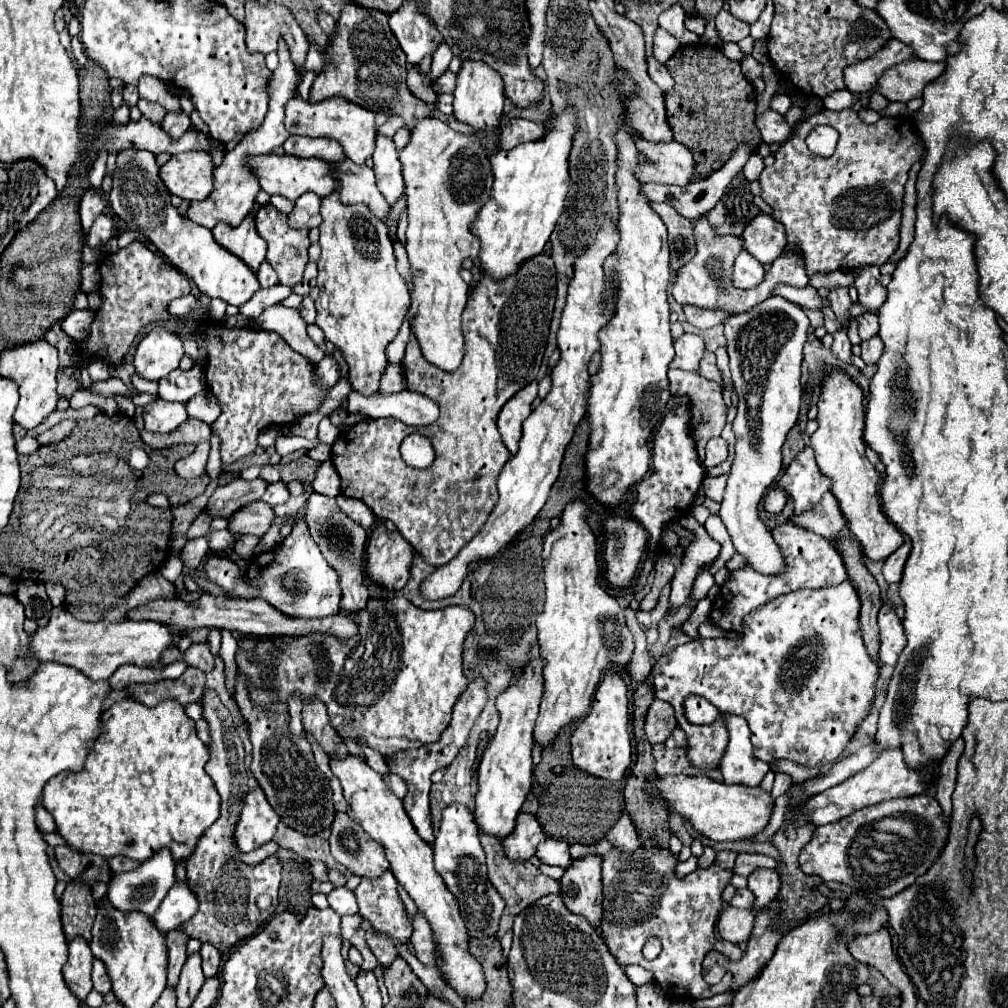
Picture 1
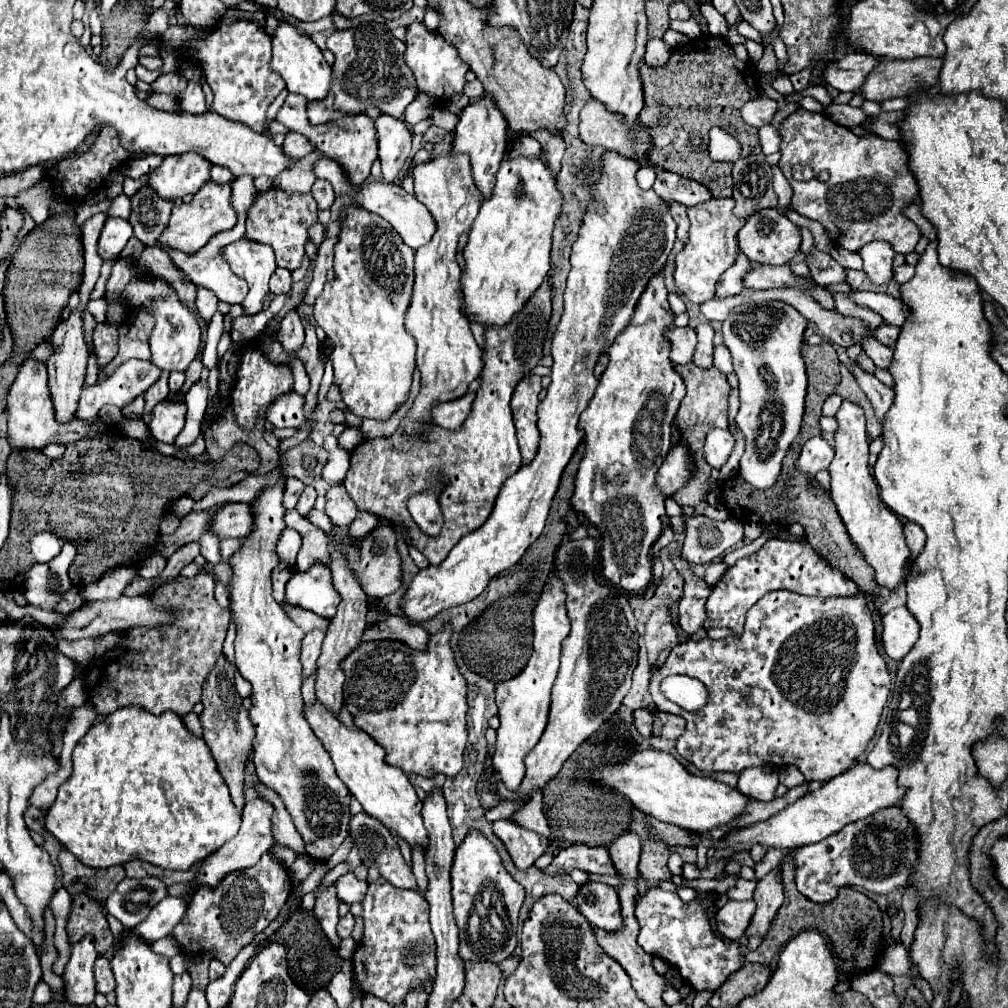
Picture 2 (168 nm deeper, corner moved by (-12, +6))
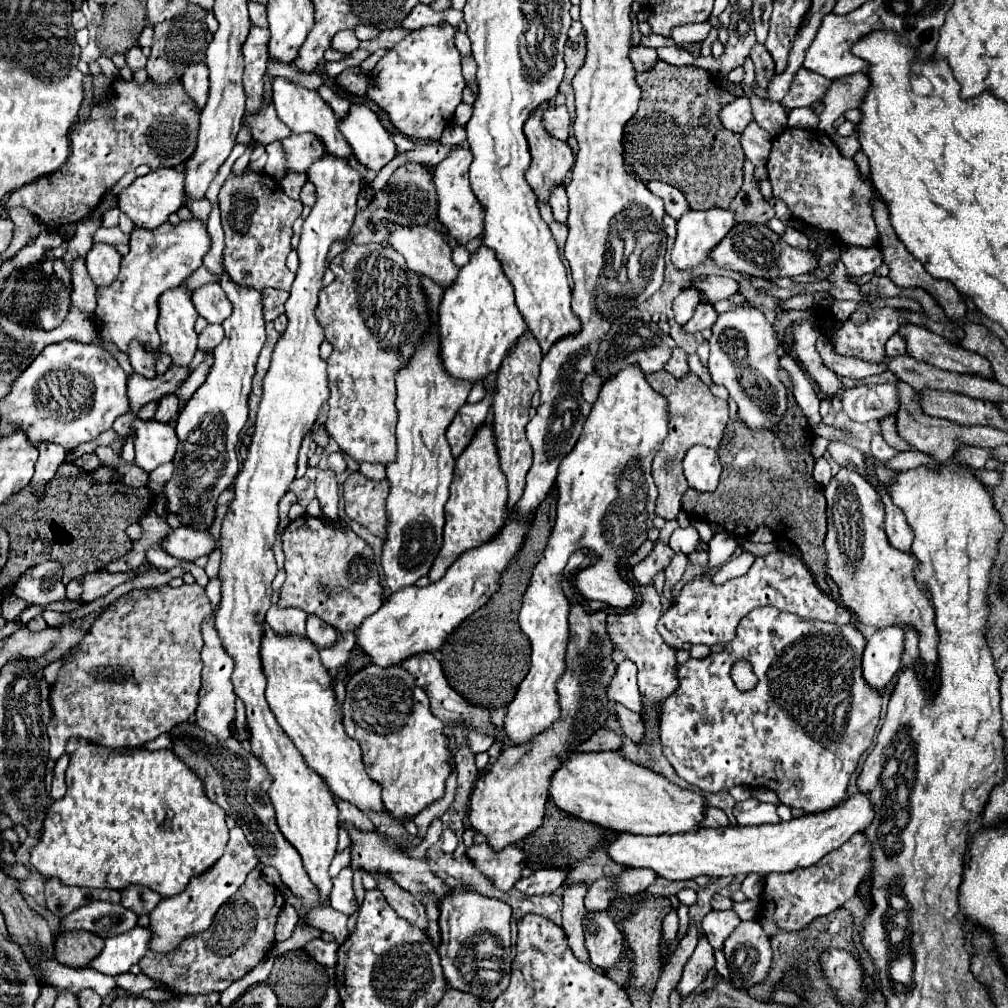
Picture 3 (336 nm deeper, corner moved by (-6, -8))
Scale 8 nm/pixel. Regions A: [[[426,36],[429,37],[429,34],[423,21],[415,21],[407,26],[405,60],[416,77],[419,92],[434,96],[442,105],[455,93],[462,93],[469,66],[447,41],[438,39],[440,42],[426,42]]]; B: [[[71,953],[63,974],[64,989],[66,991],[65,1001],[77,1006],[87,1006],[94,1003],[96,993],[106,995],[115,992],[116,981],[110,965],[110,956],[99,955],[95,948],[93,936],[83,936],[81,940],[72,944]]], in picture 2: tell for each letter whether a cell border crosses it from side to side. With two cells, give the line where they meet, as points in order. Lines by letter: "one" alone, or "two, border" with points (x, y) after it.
A: one
B: two, border (99, 955), (93, 963), (93, 974), (97, 992)

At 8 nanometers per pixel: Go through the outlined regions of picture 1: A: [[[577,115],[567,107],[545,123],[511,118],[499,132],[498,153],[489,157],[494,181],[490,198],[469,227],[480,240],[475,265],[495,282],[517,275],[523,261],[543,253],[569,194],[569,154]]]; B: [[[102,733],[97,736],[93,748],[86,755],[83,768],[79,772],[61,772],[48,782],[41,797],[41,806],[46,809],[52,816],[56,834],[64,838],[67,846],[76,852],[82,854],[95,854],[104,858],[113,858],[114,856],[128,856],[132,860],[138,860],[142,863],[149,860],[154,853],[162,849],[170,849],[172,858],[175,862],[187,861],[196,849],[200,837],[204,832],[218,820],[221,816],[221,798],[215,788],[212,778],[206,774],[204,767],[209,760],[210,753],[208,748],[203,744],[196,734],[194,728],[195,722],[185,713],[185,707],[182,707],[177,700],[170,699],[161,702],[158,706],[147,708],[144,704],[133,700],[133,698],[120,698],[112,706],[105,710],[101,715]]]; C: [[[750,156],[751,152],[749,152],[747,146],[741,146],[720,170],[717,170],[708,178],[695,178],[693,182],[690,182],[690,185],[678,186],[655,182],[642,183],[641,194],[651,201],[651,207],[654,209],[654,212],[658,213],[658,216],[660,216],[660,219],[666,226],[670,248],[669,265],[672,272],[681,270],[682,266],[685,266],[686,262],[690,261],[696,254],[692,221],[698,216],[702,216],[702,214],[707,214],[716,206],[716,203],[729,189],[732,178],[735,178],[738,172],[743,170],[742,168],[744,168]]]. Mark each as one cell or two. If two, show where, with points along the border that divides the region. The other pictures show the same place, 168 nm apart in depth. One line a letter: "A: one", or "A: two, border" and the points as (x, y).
A: two, border (545, 123), (546, 130), (540, 138), (501, 150)
B: one
C: two, border (651, 202), (669, 203), (680, 214), (691, 221)

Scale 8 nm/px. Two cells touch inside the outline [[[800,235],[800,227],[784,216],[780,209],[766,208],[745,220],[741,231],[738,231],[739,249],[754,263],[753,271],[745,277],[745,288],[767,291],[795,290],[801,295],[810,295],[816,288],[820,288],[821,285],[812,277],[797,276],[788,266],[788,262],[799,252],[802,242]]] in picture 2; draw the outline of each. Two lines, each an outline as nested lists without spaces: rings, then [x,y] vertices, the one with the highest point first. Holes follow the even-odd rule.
[[[766,208],[745,220],[741,231],[738,231],[738,244],[740,252],[746,254],[754,265],[781,265],[790,262],[799,252],[800,235],[800,227],[784,216],[783,211]]]
[[[789,264],[754,265],[753,271],[745,277],[745,288],[753,290],[787,289],[795,290],[801,295],[810,295],[820,288],[812,277],[797,276]]]

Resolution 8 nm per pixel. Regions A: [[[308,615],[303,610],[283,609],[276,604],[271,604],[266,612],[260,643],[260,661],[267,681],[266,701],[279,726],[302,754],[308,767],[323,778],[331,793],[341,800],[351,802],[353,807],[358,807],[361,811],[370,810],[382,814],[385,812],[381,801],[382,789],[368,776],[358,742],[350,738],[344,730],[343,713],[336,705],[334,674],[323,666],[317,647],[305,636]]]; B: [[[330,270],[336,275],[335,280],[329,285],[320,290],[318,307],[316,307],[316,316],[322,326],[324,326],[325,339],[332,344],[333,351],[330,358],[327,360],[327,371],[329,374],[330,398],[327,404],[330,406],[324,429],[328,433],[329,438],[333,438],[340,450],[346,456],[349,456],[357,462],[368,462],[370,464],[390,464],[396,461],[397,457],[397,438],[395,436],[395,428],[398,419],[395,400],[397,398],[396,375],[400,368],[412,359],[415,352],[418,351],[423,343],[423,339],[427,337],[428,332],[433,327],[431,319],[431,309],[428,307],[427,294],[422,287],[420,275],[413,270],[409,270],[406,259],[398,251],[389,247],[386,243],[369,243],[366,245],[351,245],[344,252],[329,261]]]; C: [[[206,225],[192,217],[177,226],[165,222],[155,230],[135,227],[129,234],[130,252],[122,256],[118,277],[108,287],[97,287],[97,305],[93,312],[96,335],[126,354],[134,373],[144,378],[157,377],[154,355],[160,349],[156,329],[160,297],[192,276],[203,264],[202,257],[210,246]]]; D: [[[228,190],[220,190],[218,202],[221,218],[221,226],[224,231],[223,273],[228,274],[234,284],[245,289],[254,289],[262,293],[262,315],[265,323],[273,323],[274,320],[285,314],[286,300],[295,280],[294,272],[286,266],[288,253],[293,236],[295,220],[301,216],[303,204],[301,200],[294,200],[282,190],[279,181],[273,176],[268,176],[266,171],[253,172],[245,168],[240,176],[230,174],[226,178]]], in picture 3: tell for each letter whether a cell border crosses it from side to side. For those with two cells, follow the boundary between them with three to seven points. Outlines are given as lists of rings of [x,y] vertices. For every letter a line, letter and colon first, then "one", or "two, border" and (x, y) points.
A: two, border (264, 621), (277, 630), (291, 630), (304, 636)
B: one
C: two, border (127, 355), (128, 345), (133, 340), (136, 340), (153, 355)
D: two, border (261, 291), (264, 288), (288, 291)

